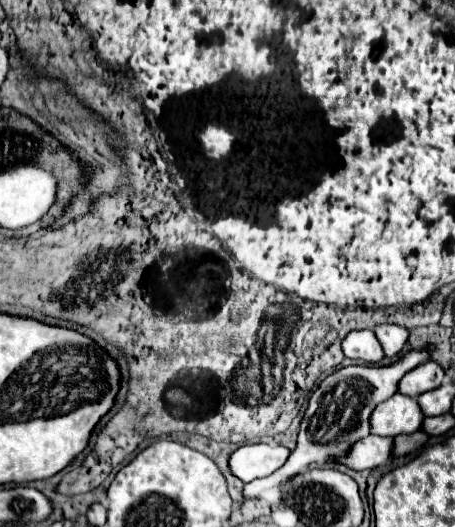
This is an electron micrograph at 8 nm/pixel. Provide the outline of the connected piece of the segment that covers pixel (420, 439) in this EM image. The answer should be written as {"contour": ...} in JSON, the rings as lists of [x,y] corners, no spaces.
{"contour":[[[421,428],[417,432],[413,432],[413,434],[399,434],[399,436],[395,436],[395,456],[409,454],[413,450],[423,448],[429,442],[429,438],[431,436],[427,432],[423,432]]]}

